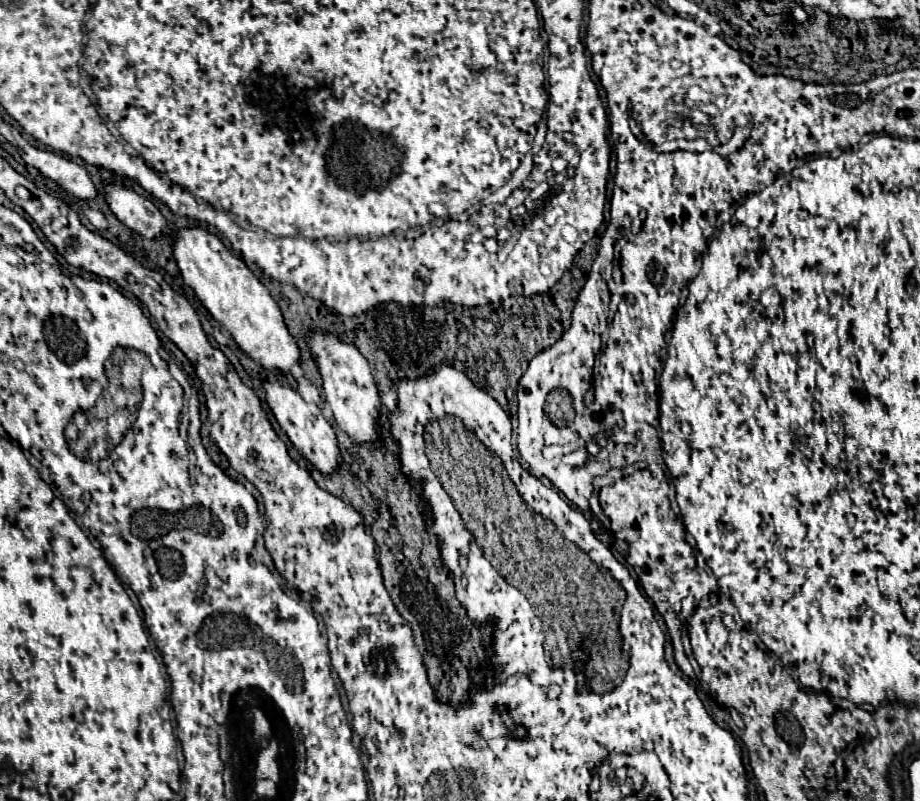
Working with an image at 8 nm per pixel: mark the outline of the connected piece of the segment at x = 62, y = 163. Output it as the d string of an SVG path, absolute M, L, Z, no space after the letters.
M45 150L45 166L39 170L43 176L55 180L61 188L65 188L75 198L93 200L97 194L87 170L57 152Z

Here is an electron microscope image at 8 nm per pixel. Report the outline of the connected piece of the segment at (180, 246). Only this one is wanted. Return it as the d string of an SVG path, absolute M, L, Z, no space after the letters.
M199 226L177 230L173 256L183 282L193 288L209 314L231 332L233 340L245 354L249 354L263 368L277 368L281 372L289 372L291 366L299 362L297 342L287 332L277 302L271 298L265 284L261 284L259 278L247 268L247 264L215 234Z

